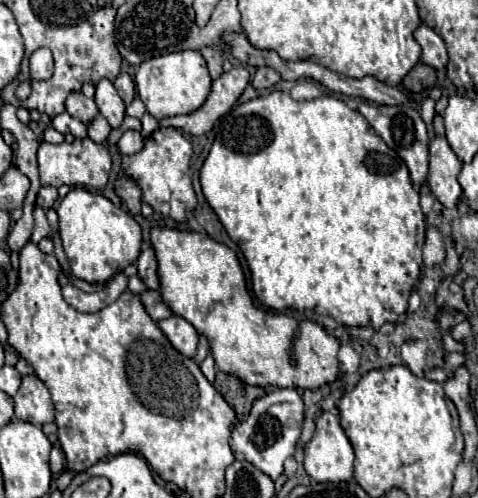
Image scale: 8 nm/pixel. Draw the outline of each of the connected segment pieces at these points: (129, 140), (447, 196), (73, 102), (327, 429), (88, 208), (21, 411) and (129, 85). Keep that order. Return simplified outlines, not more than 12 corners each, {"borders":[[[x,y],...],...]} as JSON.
{"borders":[[[136,130],[122,134],[118,146],[122,154],[136,154],[144,146]],[[444,136],[430,144],[430,190],[448,208],[462,198],[462,162]],[[70,92],[66,112],[86,124],[98,114],[94,100]],[[318,416],[304,468],[316,482],[354,476],[354,450],[338,416]],[[72,188],[56,212],[76,278],[106,282],[136,262],[140,224]],[[24,376],[14,394],[18,420],[54,422],[50,392],[36,376]],[[120,74],[114,86],[130,104],[134,98],[134,82],[128,74]]]}

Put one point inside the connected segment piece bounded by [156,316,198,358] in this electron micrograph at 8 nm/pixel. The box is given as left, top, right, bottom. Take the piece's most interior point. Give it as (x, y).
(182, 335)

